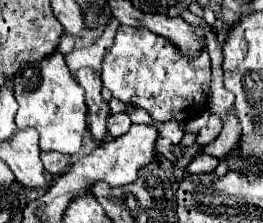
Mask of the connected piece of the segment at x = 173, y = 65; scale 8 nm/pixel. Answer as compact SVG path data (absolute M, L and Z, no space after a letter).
M120 25L114 35L114 45L106 53L102 63L102 83L112 91L112 97L124 101L126 105L136 105L146 109L154 121L188 121L192 115L202 113L208 103L210 93L210 57L206 49L204 27L196 25L198 41L202 41L202 53L198 57L182 57L174 49L172 41L158 37L142 27Z

